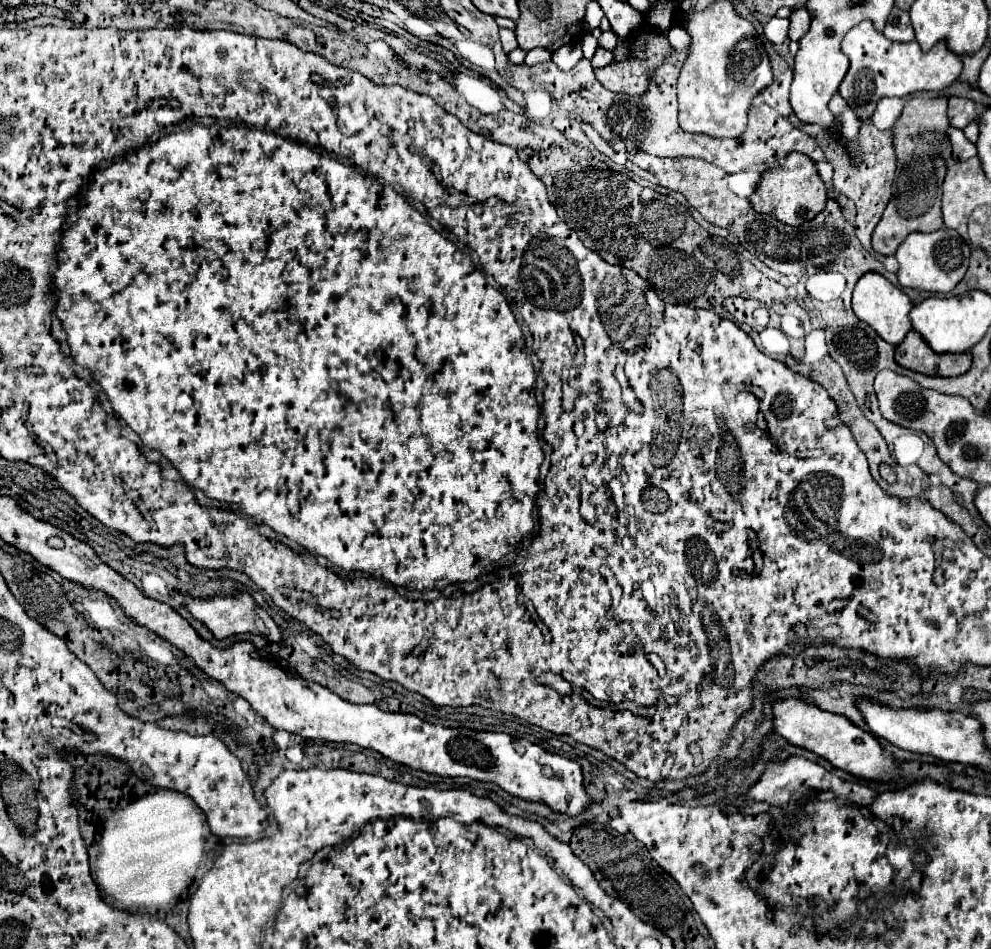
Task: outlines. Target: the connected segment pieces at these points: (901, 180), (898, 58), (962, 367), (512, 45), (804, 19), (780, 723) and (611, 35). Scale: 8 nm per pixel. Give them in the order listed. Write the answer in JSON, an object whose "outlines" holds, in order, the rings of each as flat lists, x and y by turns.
{"outlines":[[[914,97,906,101,902,115,896,119,892,127,892,143,896,153,896,177,892,187,892,197,888,207,872,233,872,247,882,255,894,255,898,245,906,239,906,235,914,231,932,233,942,227,942,213,940,213,940,199,942,199,942,179,946,173,946,163,938,159,938,155,926,149,922,143,914,141,914,135,920,131,936,131,946,135,950,127,946,115,946,97,936,99,922,99]],[[862,21,842,41,842,53,850,59,850,69,840,83,838,93,856,111,858,119,870,119,874,103,880,97,904,97,916,91,942,91,960,77,962,57,948,49,944,41,938,41,930,51,922,51,918,41,894,43,878,33,870,21]],[[910,331,906,339,896,347,896,363,924,375,956,377,970,369,972,355,968,351,962,355,934,353,918,331]],[[500,29,500,39,502,39,502,47,506,53,518,49,518,43,516,43,516,35,512,29]],[[798,7,798,9,792,9,792,15,790,15,790,29,788,29,788,37,792,41,800,41,806,31,810,27,810,15,804,7]],[[788,697,788,699,774,701,772,717,774,717,772,719,774,733,782,735,796,747,804,747,804,749,824,757,838,769,844,769,844,771,848,771,856,777,864,777,864,779,884,779,884,777,896,779,898,777,896,759,894,757,886,759,882,755,882,747,876,741,876,737,872,737,872,733,856,727,844,715,828,713,828,711,818,709,812,703]],[[606,31,598,37,598,45,602,49,608,49,608,51,614,51,616,49,616,43,618,43,618,35,614,31]]]}

